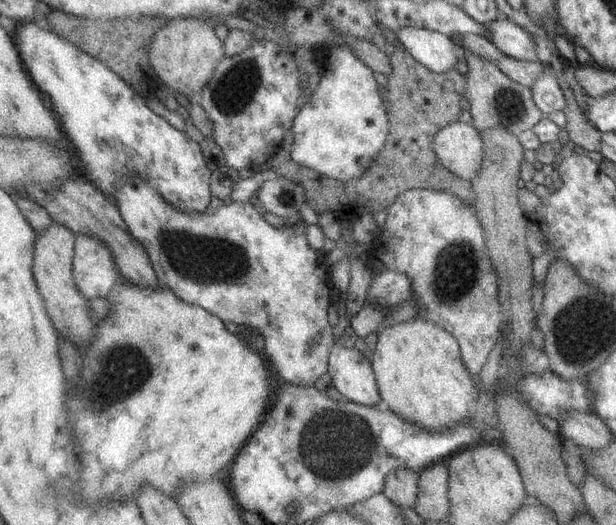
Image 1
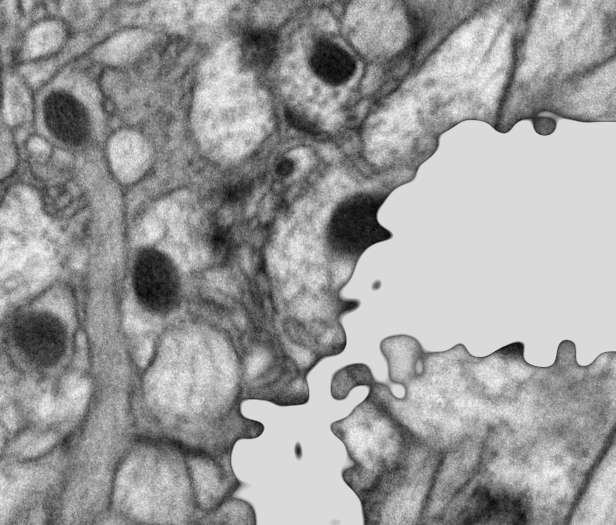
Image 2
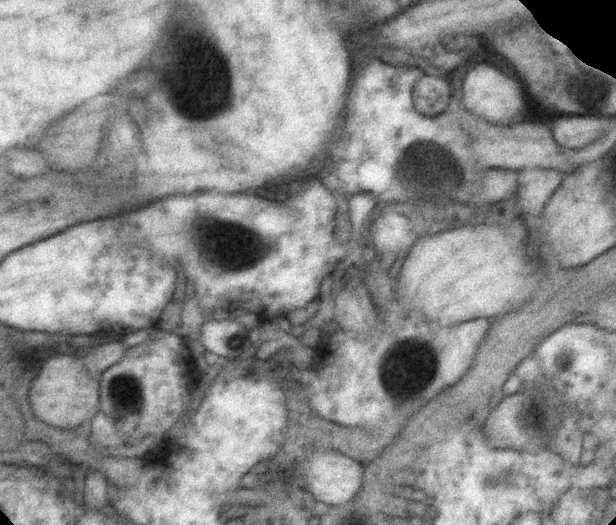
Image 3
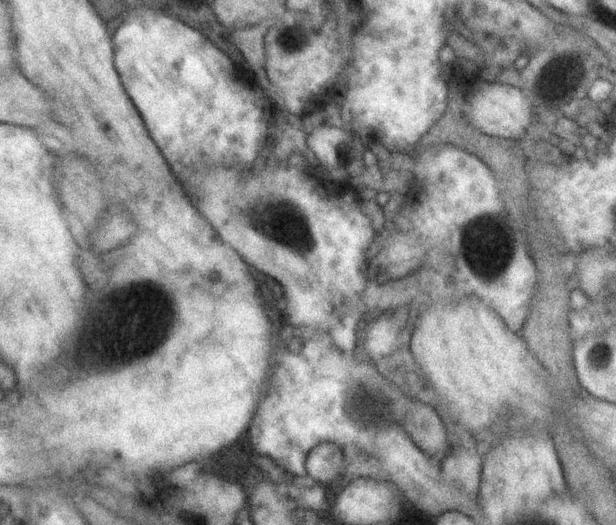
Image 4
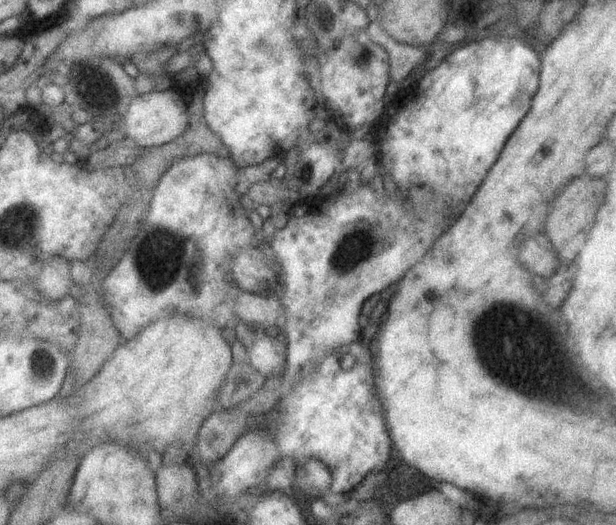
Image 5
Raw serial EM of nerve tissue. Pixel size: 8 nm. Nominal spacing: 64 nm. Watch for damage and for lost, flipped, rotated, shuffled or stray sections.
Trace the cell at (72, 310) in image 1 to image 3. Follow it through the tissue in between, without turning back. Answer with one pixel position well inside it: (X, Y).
(72, 142)

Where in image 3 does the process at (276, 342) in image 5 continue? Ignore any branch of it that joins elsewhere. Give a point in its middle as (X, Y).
(392, 231)

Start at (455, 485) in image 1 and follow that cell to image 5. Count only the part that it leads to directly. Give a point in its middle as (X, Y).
(117, 488)

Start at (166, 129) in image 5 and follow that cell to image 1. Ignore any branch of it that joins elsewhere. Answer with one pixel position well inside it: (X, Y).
(458, 148)

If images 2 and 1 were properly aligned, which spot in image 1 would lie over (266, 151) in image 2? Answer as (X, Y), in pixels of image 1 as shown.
(304, 179)

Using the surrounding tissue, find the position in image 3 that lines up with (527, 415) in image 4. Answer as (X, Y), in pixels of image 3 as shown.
(551, 265)

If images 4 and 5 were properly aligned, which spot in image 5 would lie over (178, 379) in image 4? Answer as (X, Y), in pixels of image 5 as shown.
(462, 400)

